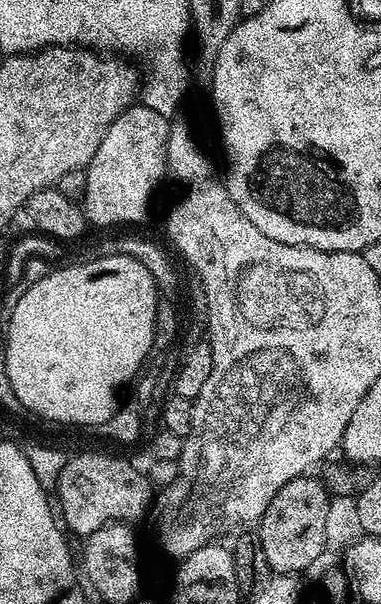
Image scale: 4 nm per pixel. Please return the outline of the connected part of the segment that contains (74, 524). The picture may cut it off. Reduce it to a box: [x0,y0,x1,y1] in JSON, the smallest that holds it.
[53,451,153,537]

